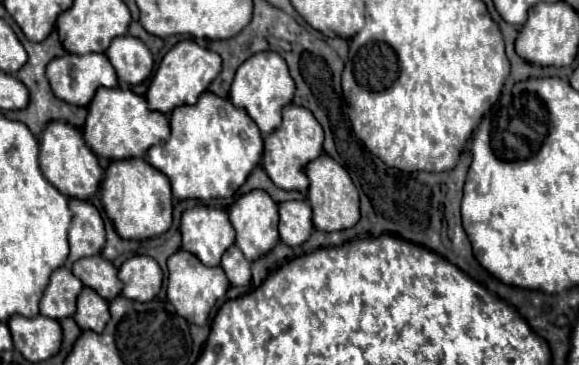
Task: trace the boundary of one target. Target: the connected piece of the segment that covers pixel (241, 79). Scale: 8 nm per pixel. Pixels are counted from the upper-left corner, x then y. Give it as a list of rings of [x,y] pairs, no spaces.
[[[258,52],[250,56],[236,72],[232,88],[230,88],[230,100],[234,106],[246,110],[250,118],[254,118],[256,126],[262,130],[262,134],[270,134],[270,130],[276,130],[282,122],[282,108],[292,104],[294,98],[294,80],[290,78],[288,66],[284,58],[276,52]]]

